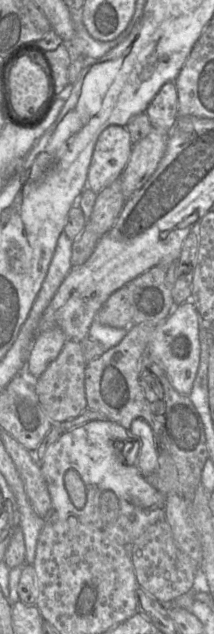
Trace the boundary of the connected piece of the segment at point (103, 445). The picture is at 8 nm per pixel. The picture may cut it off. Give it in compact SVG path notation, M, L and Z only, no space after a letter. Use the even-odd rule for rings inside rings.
M91 420L72 430L66 431L46 451L40 460L42 475L47 483L52 501L53 512L58 515L75 516L86 525L99 528L109 539L120 545L130 547L151 525L165 519L166 496L153 487L136 465L127 465L123 453L118 450L116 442L134 441L137 445L141 439L116 422L106 420ZM68 470L75 470L86 487L86 504L83 508L76 508L65 488L64 476Z

